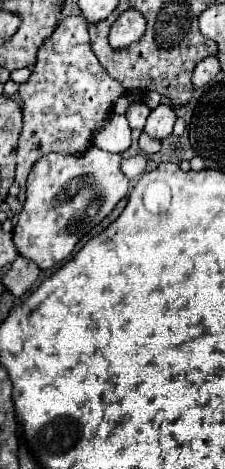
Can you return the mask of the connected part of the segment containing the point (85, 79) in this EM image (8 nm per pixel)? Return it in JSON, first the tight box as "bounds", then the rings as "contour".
{"bounds":[16,16,126,202],"contour":[[[80,16],[64,18],[52,38],[38,50],[38,60],[28,82],[20,84],[20,100],[24,112],[24,128],[18,142],[18,166],[16,184],[20,186],[18,202],[26,202],[26,178],[32,164],[50,152],[60,154],[84,154],[92,146],[94,132],[104,126],[112,114],[112,106],[118,98],[126,96],[124,86],[110,78],[92,52],[88,38],[88,22]]]}

